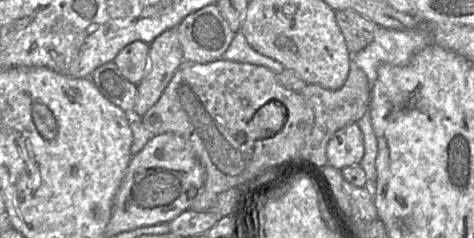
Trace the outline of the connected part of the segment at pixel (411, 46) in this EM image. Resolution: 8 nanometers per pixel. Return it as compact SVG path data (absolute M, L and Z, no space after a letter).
M378 26L375 34L374 34L374 39L372 42L365 47L363 50L359 51L358 53L353 55L353 59L355 63L364 71L368 78L368 82L370 85L370 99L371 99L371 86L375 83L377 77L378 77L378 67L381 64L391 64L394 66L402 66L407 64L412 57L425 47L431 45L431 37L430 34L428 34L425 31L420 31L418 29L415 30L393 30L393 29L388 29L384 28L381 26Z

